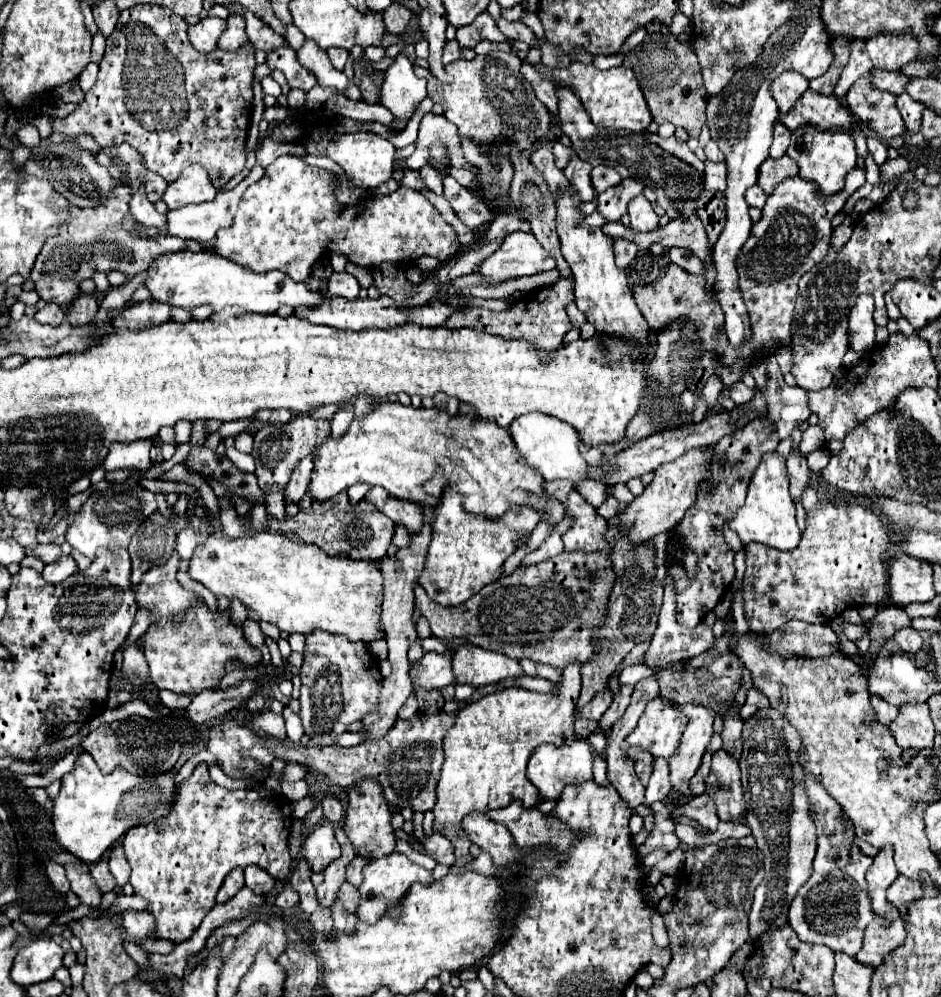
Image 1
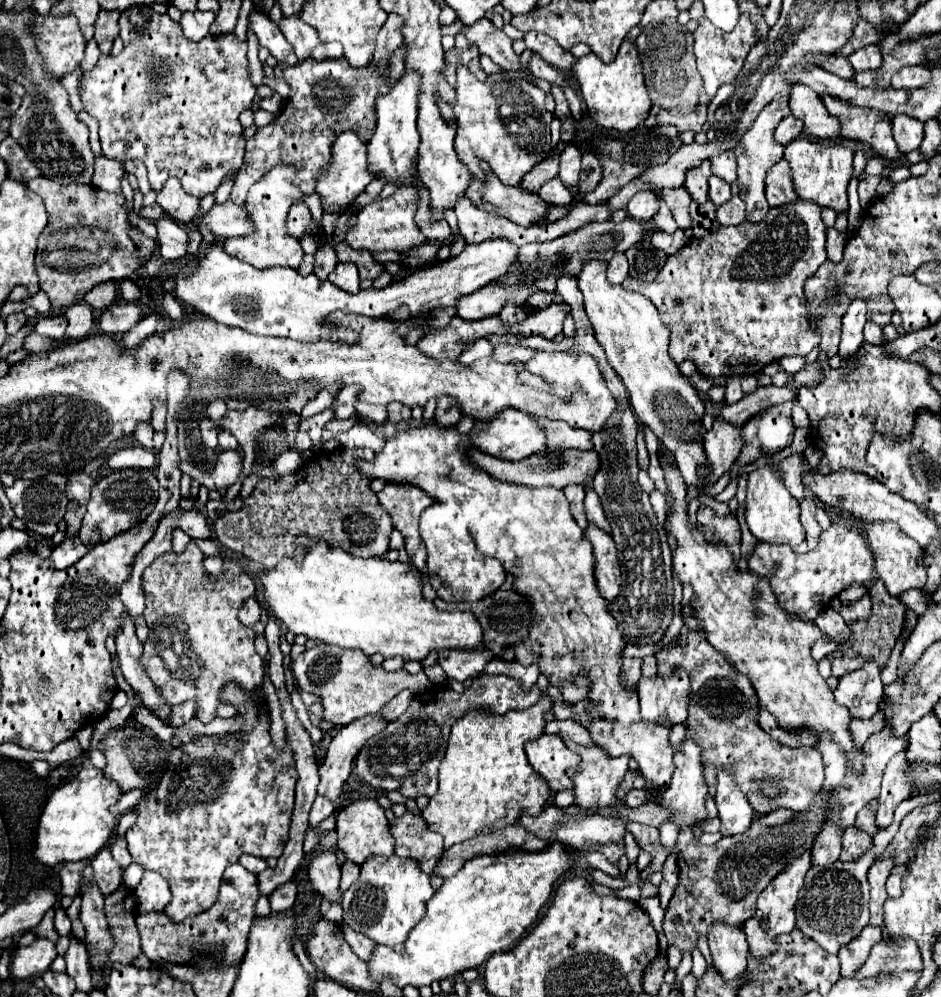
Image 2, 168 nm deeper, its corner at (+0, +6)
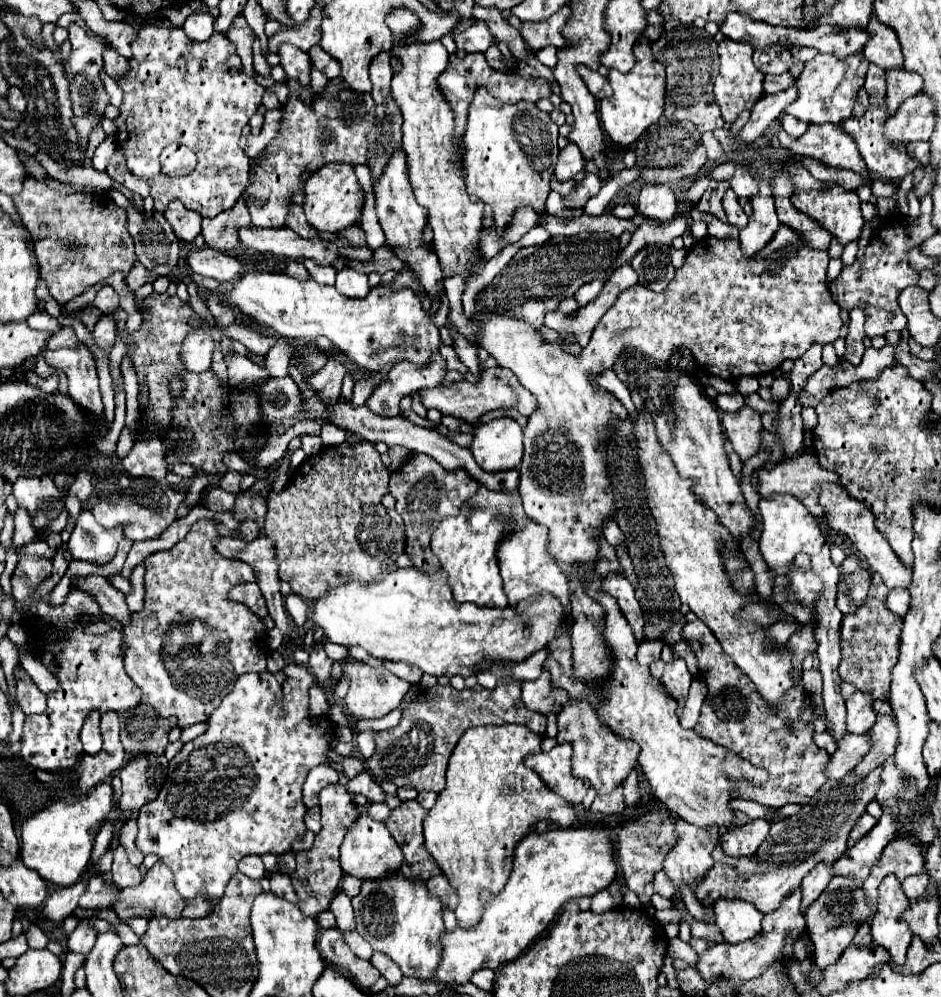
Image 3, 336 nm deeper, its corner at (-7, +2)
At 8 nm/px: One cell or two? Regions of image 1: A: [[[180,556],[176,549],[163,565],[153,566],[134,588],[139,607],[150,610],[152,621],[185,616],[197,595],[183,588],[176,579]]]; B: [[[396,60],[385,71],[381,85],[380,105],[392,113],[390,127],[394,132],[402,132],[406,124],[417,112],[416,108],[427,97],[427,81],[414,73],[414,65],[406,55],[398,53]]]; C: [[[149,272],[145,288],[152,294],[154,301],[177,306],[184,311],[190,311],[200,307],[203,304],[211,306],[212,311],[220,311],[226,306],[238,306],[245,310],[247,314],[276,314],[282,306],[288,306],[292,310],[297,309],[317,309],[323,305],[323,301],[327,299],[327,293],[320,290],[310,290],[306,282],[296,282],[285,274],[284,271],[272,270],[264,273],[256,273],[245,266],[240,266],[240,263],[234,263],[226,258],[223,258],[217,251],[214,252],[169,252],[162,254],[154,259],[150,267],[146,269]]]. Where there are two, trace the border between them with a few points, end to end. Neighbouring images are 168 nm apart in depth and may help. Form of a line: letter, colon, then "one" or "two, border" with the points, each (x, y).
A: one
B: one
C: one

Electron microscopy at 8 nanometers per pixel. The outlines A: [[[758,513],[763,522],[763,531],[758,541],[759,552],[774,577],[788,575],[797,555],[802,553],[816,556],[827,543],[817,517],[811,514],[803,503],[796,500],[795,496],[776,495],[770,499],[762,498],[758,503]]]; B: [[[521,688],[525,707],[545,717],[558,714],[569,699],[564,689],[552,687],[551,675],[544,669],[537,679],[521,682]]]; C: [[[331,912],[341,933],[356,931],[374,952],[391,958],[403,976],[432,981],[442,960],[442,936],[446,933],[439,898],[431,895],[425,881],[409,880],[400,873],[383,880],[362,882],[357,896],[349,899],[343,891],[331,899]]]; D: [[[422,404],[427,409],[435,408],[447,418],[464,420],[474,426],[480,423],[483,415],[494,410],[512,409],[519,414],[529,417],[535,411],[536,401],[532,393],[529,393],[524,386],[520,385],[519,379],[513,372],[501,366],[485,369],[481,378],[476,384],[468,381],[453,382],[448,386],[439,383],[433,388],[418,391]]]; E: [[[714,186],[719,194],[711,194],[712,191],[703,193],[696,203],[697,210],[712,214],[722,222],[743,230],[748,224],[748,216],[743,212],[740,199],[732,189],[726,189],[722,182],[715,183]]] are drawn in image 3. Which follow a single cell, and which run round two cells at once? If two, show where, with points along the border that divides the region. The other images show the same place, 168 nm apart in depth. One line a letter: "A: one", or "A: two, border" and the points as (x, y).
A: one
B: one
C: two, border (351, 899), (353, 915), (356, 930)
D: one
E: two, border (726, 189), (721, 205), (728, 221)

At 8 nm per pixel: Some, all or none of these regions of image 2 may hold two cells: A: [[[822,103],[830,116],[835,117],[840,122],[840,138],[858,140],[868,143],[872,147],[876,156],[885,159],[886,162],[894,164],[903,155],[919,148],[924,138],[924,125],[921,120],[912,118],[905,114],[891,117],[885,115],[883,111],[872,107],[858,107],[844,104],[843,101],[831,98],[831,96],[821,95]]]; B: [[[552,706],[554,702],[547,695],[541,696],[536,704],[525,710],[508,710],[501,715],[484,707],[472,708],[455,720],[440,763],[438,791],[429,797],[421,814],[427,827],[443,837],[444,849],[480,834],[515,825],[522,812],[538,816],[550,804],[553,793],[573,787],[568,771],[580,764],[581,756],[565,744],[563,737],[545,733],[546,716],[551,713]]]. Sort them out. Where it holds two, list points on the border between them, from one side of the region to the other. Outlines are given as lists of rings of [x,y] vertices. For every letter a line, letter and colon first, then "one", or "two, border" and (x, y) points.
A: two, border (891, 117), (890, 125), (893, 139), (902, 156)
B: two, border (544, 733), (529, 740), (524, 745), (524, 750), (527, 762), (546, 783), (552, 793)

